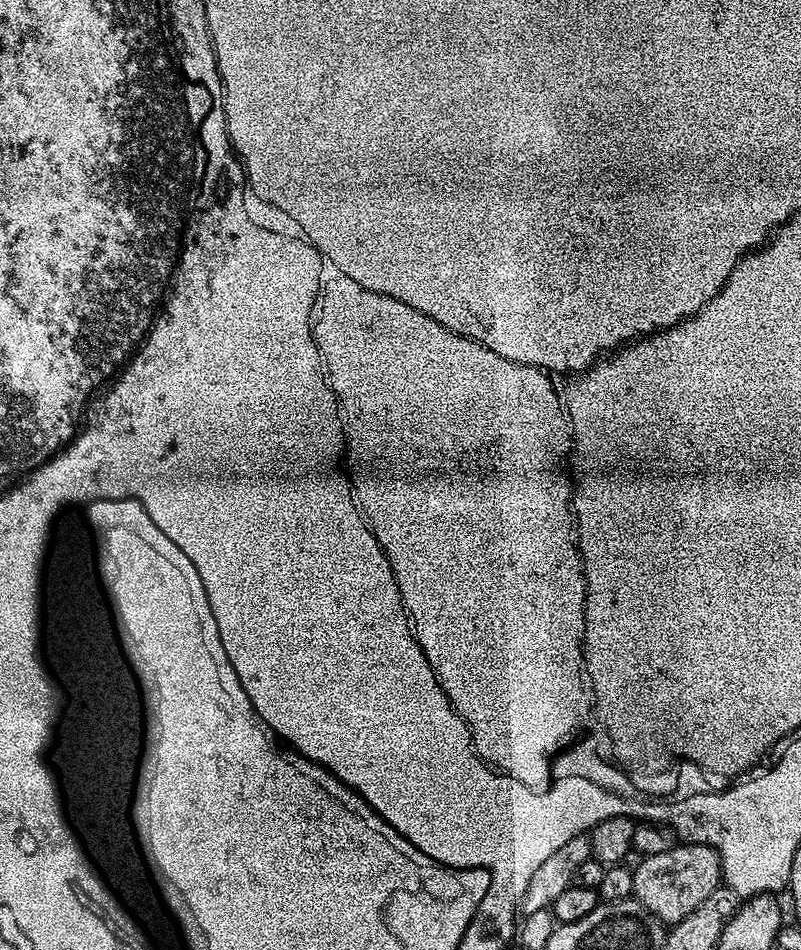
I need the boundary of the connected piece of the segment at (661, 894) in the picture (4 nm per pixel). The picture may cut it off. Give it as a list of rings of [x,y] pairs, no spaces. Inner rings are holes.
[[[680,842],[666,850],[666,854],[645,856],[639,862],[641,864],[635,865],[632,873],[632,896],[665,926],[676,924],[686,918],[686,914],[698,910],[698,906],[702,906],[702,902],[706,902],[706,898],[710,898],[710,894],[714,894],[714,890],[722,884],[720,855],[705,844]]]

